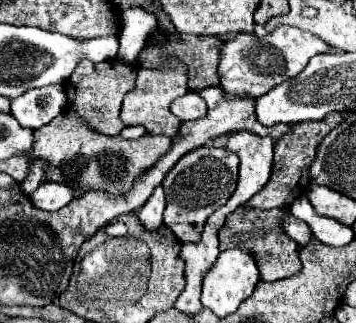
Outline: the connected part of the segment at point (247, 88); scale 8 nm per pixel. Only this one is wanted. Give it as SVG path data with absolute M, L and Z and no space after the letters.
M287 25L275 29L267 37L235 35L233 39L225 39L225 45L221 49L221 61L219 61L221 89L227 91L229 95L261 97L279 83L299 75L313 55L327 51L329 51L327 43L323 43L319 37Z

